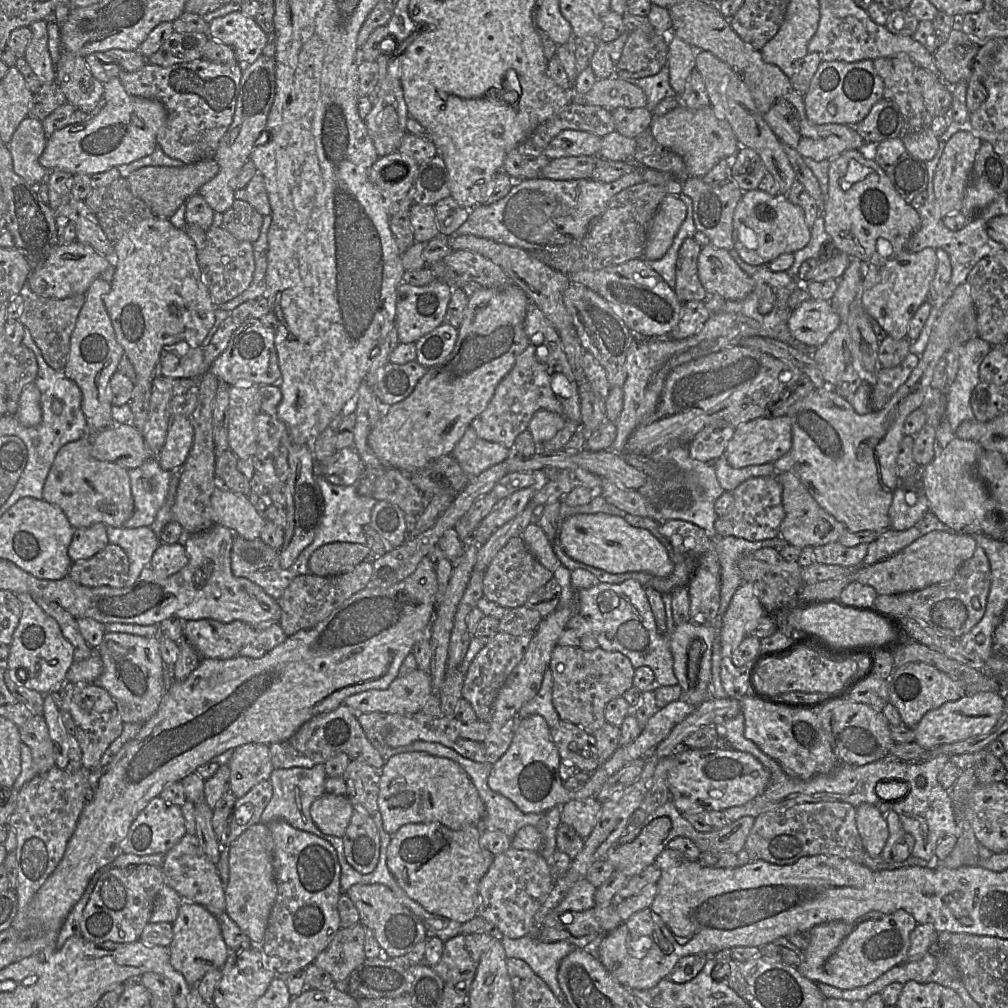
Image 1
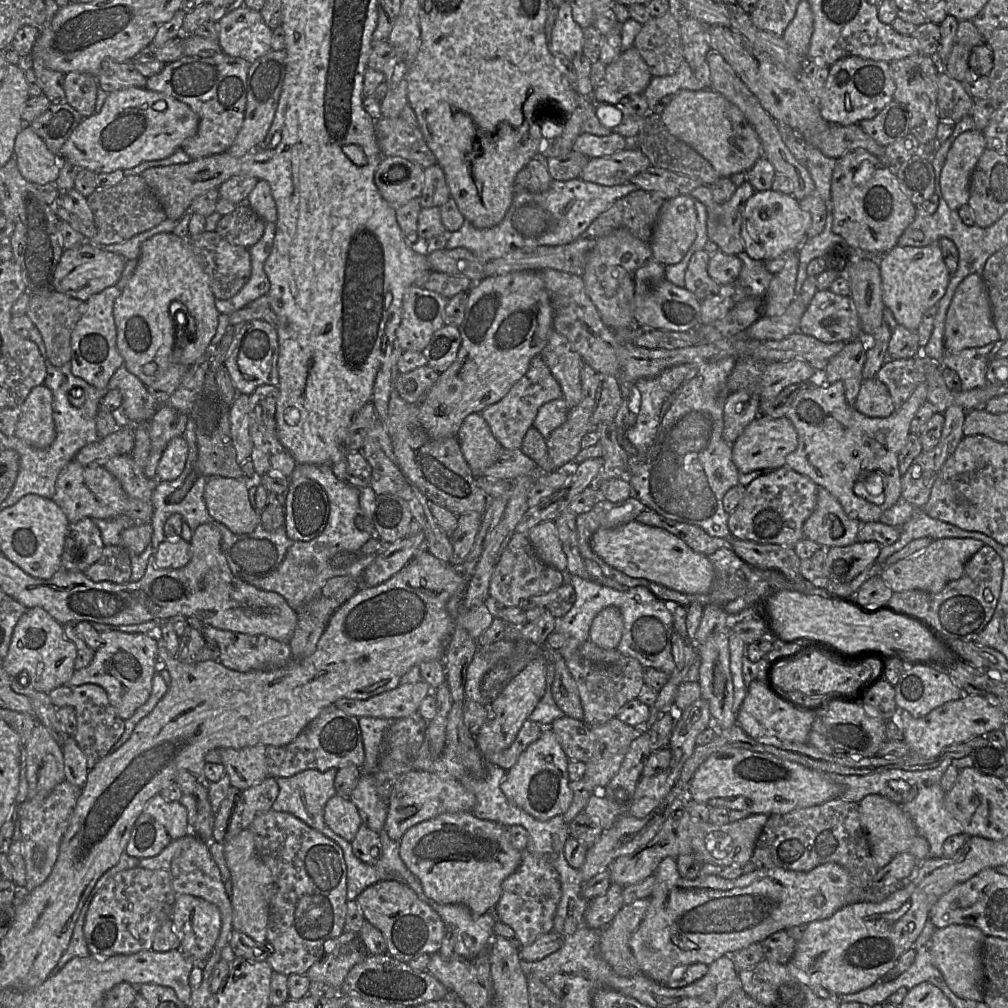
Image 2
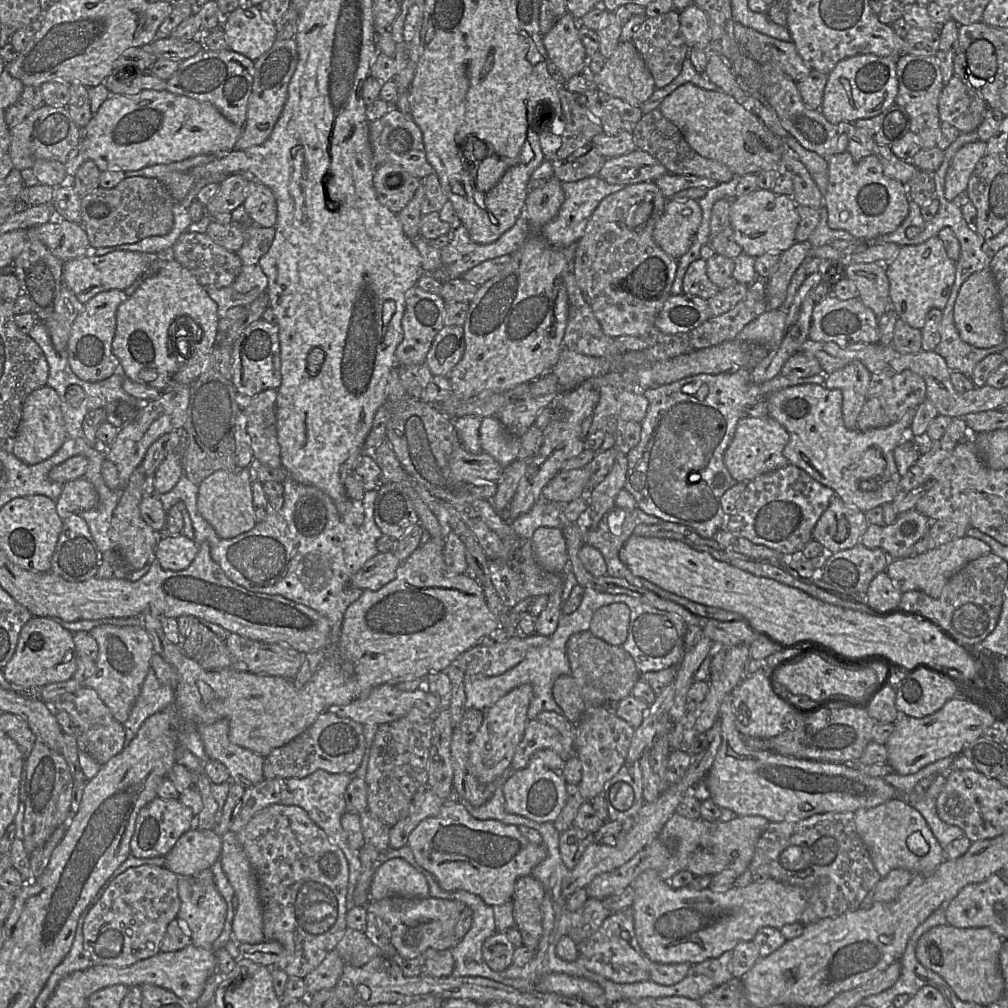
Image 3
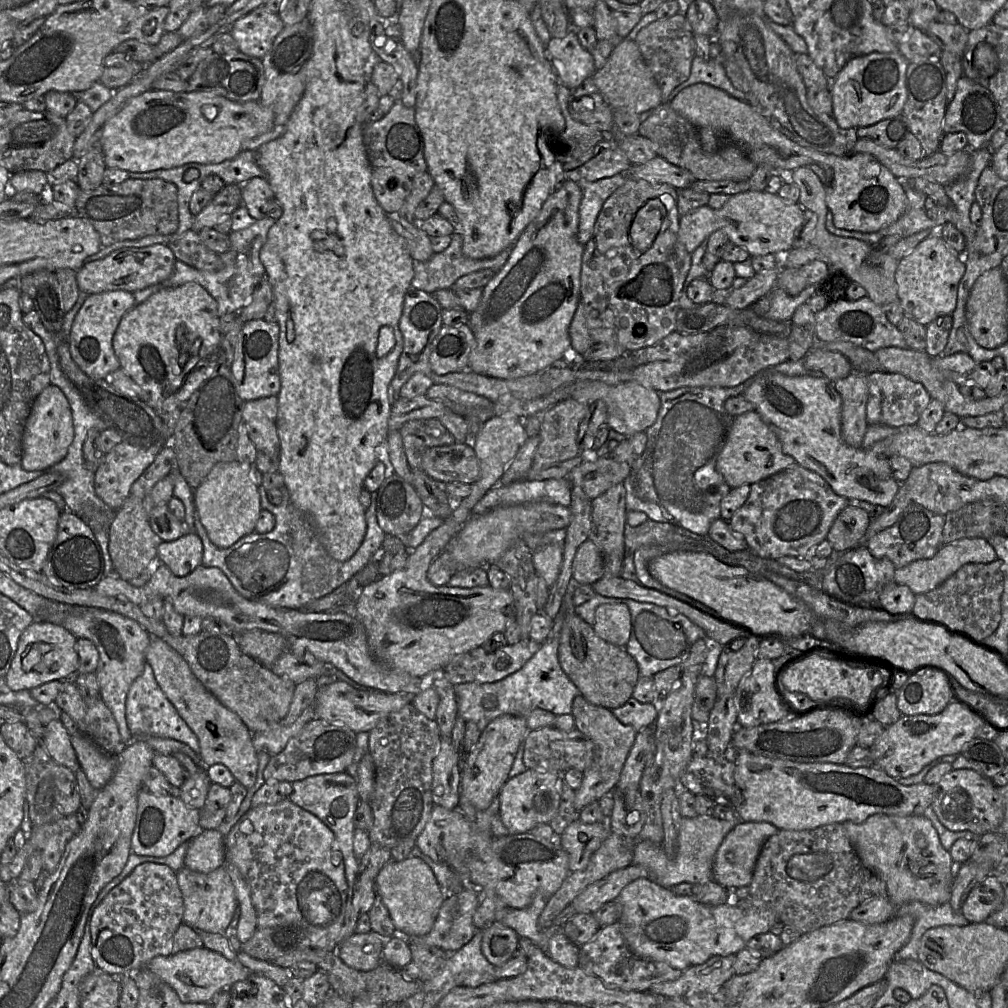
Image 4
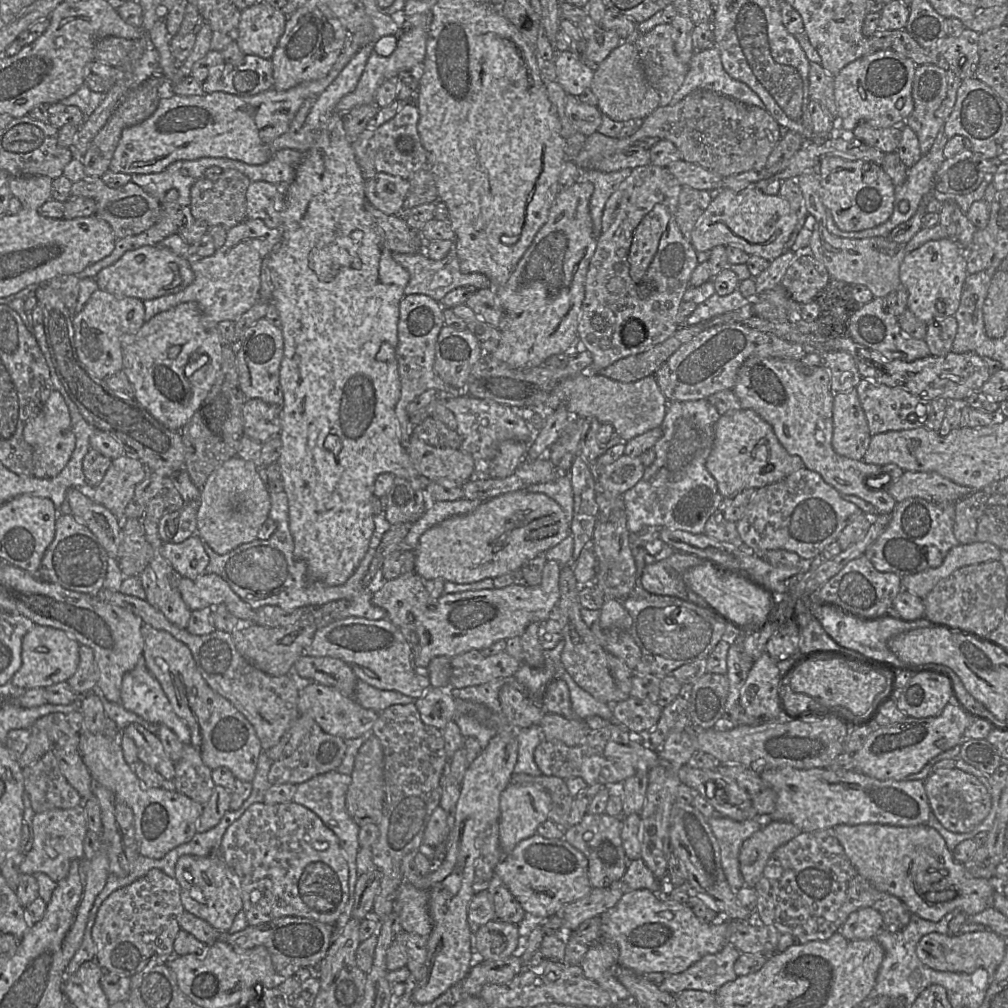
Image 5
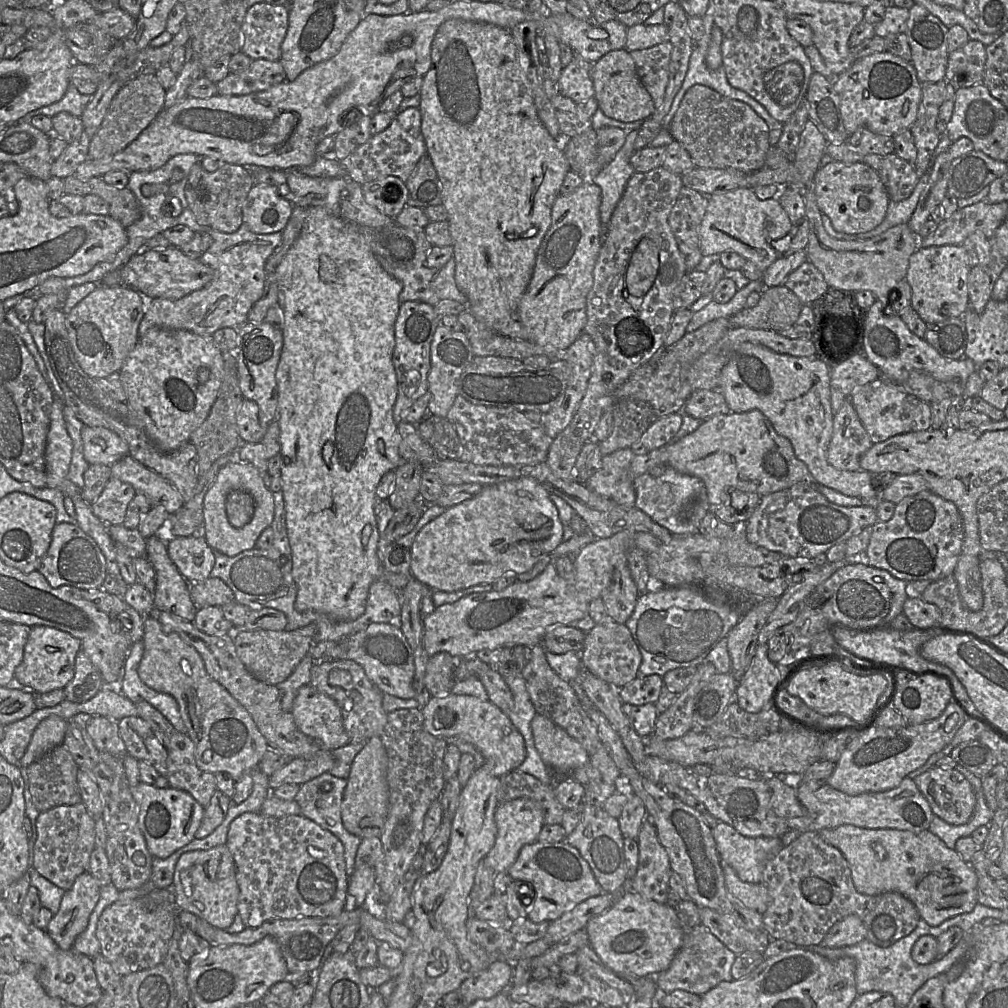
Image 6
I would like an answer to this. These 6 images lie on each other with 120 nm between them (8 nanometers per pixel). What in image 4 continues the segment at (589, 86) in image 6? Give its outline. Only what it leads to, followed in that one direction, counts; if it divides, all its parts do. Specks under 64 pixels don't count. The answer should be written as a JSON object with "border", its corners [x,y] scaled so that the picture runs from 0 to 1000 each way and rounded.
{"border":[[[564,30],[559,38],[547,38],[541,46],[544,56],[556,63],[556,78],[558,83],[566,90],[573,86],[580,78],[587,76],[591,71],[586,53],[574,42],[571,30]]]}

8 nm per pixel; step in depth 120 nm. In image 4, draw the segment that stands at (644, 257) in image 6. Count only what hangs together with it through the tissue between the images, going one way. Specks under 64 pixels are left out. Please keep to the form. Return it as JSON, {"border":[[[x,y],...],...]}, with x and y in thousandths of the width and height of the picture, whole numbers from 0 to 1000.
{"border":[[[653,196],[644,197],[631,210],[624,228],[629,247],[638,251],[647,244],[661,213],[661,206]]]}

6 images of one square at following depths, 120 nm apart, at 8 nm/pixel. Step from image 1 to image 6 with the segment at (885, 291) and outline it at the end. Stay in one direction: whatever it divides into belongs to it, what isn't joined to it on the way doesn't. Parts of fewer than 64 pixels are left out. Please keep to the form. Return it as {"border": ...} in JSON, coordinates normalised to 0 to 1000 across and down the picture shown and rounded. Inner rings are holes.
{"border":[[[935,243],[935,244],[922,244],[922,245],[914,245],[910,247],[902,256],[902,263],[900,266],[899,278],[904,285],[904,304],[907,308],[912,312],[913,315],[918,320],[928,320],[934,319],[940,314],[951,314],[960,307],[961,305],[961,293],[960,293],[960,273],[962,269],[961,255],[958,247],[954,243]],[[938,303],[939,304],[939,312],[934,311],[934,306]]]}

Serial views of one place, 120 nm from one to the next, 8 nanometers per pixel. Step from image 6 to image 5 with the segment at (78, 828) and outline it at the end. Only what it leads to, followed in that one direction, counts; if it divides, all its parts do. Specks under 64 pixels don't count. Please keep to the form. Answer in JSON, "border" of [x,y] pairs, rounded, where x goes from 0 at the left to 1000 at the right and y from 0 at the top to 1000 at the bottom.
{"border":[[[82,798],[71,803],[53,803],[36,807],[33,813],[33,838],[21,857],[23,867],[45,866],[53,874],[66,870],[70,856],[84,851],[83,832],[87,824],[86,810]]]}

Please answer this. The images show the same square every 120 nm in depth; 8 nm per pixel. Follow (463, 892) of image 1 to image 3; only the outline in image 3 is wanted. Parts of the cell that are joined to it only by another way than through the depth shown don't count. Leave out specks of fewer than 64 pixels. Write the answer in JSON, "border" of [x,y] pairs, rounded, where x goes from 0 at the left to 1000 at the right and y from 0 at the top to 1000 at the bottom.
{"border":[[[451,791],[440,796],[435,809],[419,813],[406,828],[404,838],[413,855],[430,867],[437,881],[442,884],[461,883],[475,889],[486,899],[506,895],[512,874],[527,868],[529,862],[543,849],[541,839],[526,835],[512,818],[494,813],[474,813]]]}

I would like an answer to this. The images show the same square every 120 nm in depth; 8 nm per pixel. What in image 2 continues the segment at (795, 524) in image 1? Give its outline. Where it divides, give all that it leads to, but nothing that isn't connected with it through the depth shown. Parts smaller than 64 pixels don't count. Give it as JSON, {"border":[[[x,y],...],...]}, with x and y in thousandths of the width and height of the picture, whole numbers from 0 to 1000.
{"border":[[[812,482],[811,501],[797,521],[797,531],[814,543],[835,543],[849,538],[854,521],[839,511],[826,491]]]}

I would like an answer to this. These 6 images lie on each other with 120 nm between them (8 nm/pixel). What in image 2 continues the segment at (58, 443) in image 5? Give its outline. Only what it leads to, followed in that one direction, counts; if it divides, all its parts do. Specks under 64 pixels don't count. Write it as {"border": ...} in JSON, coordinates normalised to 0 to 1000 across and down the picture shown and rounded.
{"border":[[[44,381],[31,386],[21,403],[14,433],[39,445],[49,443],[55,437],[53,391]]]}

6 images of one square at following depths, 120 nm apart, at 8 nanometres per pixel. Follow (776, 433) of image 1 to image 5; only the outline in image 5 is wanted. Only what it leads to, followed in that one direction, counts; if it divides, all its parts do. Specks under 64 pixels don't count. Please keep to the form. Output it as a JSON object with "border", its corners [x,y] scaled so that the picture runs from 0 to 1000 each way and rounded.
{"border":[[[734,406],[714,413],[708,427],[708,440],[700,456],[700,464],[710,476],[717,494],[738,485],[752,485],[770,479],[798,464],[796,455],[784,451],[773,438],[766,423],[745,406]]]}

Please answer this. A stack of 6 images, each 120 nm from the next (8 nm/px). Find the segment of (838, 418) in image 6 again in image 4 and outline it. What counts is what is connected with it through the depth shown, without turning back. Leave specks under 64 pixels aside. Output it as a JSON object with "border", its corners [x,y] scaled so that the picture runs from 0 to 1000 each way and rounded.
{"border":[[[845,369],[842,373],[827,378],[826,383],[835,395],[835,435],[840,441],[854,444],[861,423],[859,413],[860,371]]]}

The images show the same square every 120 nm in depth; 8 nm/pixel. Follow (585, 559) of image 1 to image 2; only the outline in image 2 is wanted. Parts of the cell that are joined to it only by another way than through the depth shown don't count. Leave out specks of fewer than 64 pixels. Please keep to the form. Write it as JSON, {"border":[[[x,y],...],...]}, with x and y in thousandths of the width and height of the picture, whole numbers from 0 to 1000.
{"border":[[[626,517],[591,527],[586,544],[602,560],[615,567],[638,573],[680,589],[700,589],[708,575],[707,561],[702,552],[689,548],[677,535],[663,527]]]}

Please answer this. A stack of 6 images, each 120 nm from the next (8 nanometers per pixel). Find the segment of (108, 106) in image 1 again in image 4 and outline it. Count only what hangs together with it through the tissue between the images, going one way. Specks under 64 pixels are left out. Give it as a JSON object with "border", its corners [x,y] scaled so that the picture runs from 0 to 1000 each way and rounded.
{"border":[[[149,89],[127,99],[102,127],[98,144],[105,165],[127,171],[170,168],[187,162],[212,163],[234,156],[243,139],[254,137],[272,125],[271,110],[256,99],[236,102],[208,91]]]}

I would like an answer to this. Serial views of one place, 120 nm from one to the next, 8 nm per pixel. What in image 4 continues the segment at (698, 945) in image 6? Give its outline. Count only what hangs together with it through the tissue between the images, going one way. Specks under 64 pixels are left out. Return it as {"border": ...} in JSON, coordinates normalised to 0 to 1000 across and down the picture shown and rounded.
{"border":[[[728,945],[721,948],[707,947],[698,955],[678,962],[671,972],[648,976],[642,984],[679,990],[692,984],[710,984],[729,966],[729,951]]]}

